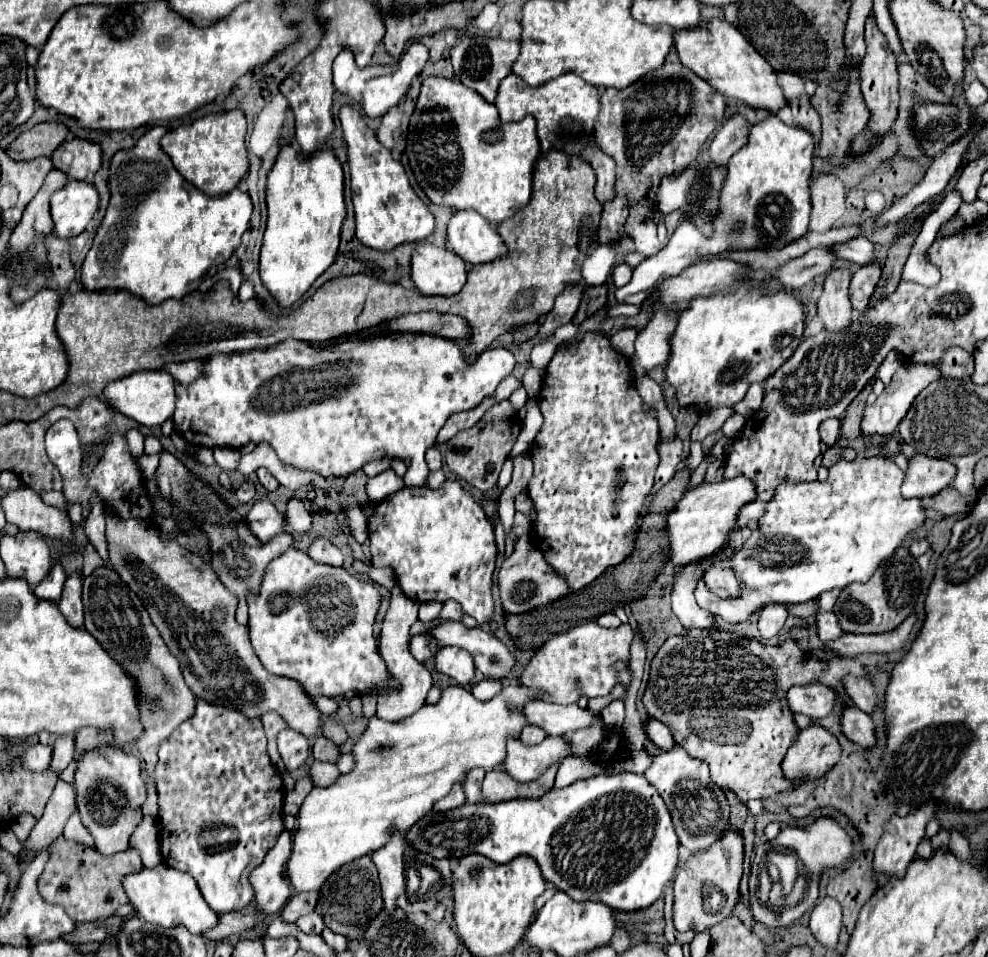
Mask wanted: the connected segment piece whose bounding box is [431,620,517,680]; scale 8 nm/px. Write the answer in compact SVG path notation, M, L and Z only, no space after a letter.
M445 622L431 632L441 646L457 646L471 654L479 672L485 678L501 680L501 664L515 666L513 652L491 632L483 628L465 628L461 622Z

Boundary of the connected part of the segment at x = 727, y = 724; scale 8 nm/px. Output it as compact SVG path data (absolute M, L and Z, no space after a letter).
M719 628L689 630L681 636L669 636L651 662L649 684L643 694L643 704L651 718L663 722L687 750L691 758L707 762L711 780L725 792L729 790L741 804L753 798L769 798L775 792L793 790L795 780L783 776L781 762L789 746L797 740L799 728L793 720L791 708L787 708L787 688L795 684L813 684L825 672L827 662L819 660L811 652L803 652L793 638L787 638L781 646L769 646L755 638L737 638Z

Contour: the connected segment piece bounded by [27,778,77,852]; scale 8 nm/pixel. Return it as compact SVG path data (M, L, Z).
M61 778L55 784L55 790L51 794L51 800L47 802L47 808L43 816L37 820L35 828L29 834L27 848L41 850L51 844L57 836L63 834L63 828L67 820L77 812L77 792L73 784L63 782Z

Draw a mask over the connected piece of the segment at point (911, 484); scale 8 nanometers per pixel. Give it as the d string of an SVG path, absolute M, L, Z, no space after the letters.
M917 454L909 460L909 470L901 486L903 498L933 498L945 486L953 484L957 468L943 458L929 458Z

